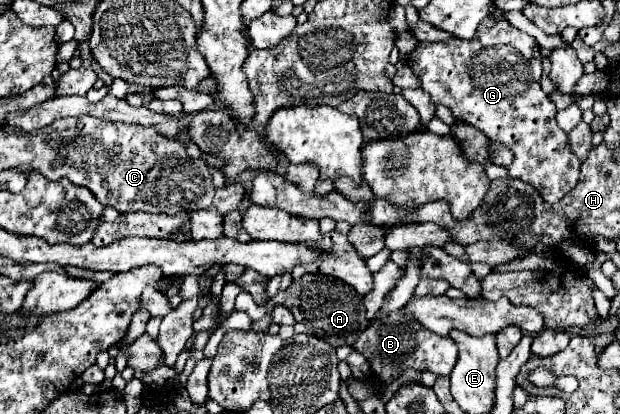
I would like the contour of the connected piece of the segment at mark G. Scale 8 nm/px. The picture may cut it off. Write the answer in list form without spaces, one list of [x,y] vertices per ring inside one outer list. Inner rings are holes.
[[[485,18],[479,28],[477,36],[469,40],[449,38],[445,42],[418,42],[415,50],[409,56],[408,65],[413,74],[421,80],[421,88],[431,94],[435,104],[443,104],[453,110],[453,114],[481,130],[489,140],[505,144],[513,152],[513,164],[509,166],[509,178],[525,180],[533,184],[541,198],[547,204],[555,204],[561,200],[569,190],[575,188],[579,180],[579,158],[571,152],[567,134],[555,122],[555,104],[549,96],[541,90],[541,48],[535,38],[517,30],[507,20]]]

